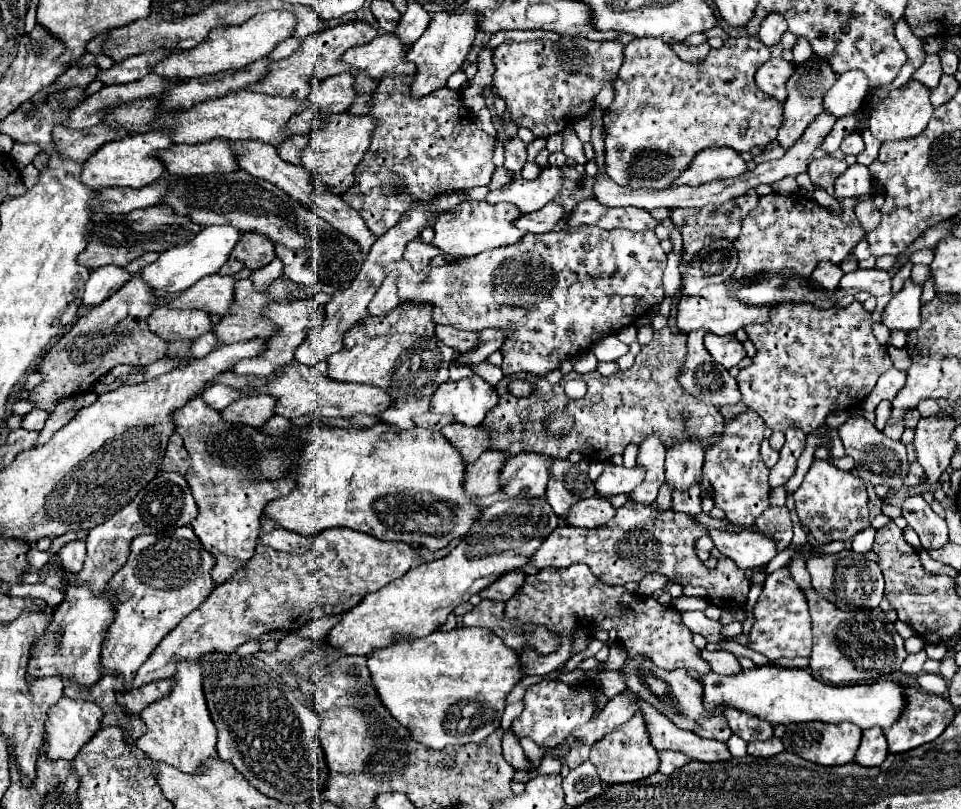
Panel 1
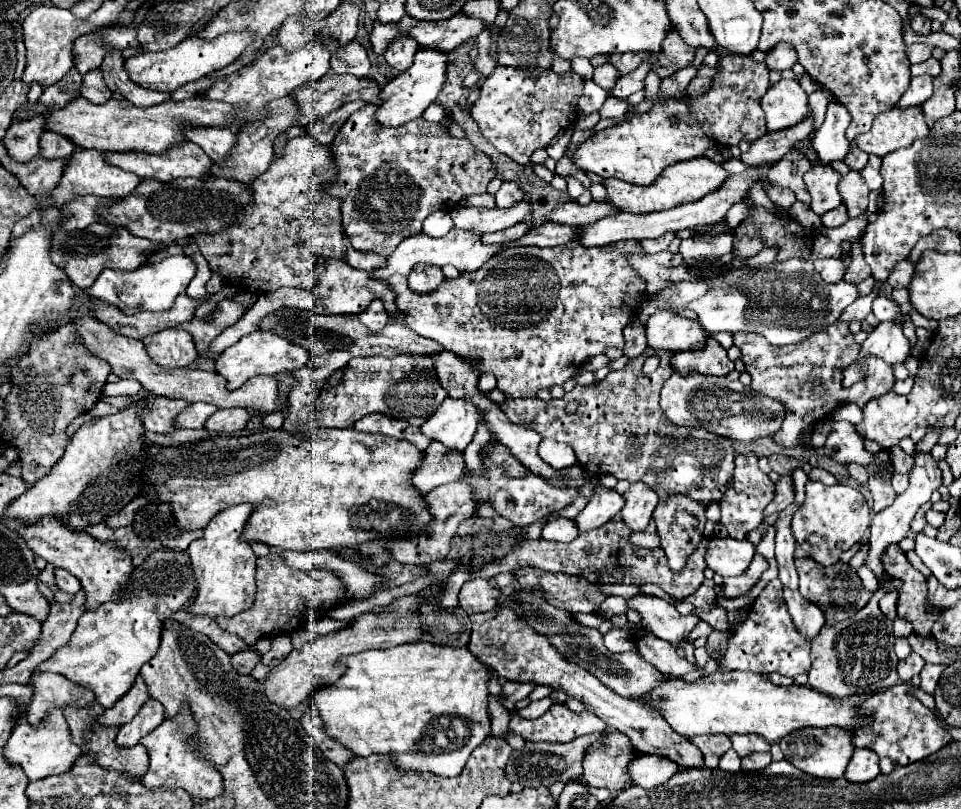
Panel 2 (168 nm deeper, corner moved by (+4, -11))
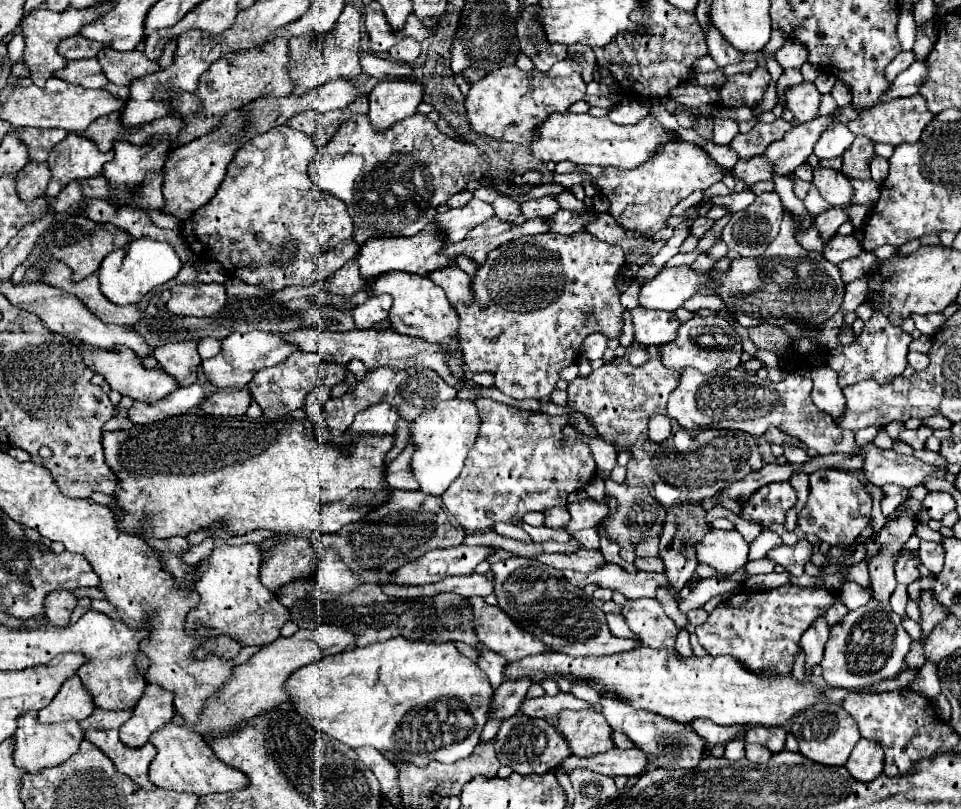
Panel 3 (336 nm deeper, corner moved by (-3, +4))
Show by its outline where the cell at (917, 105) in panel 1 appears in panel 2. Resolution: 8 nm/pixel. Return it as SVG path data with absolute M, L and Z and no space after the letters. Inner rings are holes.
M909 107L909 109L889 109L873 121L873 127L867 133L857 135L853 141L855 147L863 149L869 155L885 157L887 153L911 147L915 139L927 137L929 127L923 119L921 107Z

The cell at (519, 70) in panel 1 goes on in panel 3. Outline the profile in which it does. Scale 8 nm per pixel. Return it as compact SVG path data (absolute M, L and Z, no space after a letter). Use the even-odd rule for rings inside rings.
M562 60L548 72L532 70L530 74L512 64L486 74L470 86L466 94L466 114L478 134L514 144L532 144L548 116L552 112L566 112L574 102L584 98L584 92L586 82L582 80L582 66L574 60Z

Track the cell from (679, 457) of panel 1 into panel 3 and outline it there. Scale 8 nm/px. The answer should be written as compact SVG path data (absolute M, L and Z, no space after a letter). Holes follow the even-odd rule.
M686 502L680 506L672 506L666 512L666 522L662 528L662 536L660 536L660 558L664 560L666 566L666 576L672 584L672 588L682 590L688 580L694 576L694 570L698 566L696 560L696 544L702 540L704 532L708 532L710 526L706 524L706 510L702 506L702 502Z

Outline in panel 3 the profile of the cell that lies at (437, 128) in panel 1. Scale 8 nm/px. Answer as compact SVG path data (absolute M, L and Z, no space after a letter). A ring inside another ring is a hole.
M416 112L412 118L396 122L386 132L374 130L364 114L356 114L340 126L328 146L324 146L308 166L308 174L320 190L346 202L348 214L354 222L356 244L364 244L372 238L408 236L424 230L426 224L434 220L440 204L446 204L452 194L462 192L470 180L484 178L488 170L490 158L486 152L482 152L476 144L442 134L438 126L420 112Z

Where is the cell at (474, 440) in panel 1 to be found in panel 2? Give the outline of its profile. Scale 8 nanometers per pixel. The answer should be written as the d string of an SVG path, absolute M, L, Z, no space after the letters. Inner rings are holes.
M433 441L425 449L421 465L413 471L411 483L421 495L427 495L433 487L439 487L449 481L459 481L463 477L463 469L463 455Z

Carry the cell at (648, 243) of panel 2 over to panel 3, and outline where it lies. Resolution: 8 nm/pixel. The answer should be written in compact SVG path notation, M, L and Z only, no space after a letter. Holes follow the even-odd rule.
M684 142L668 144L656 160L648 160L636 170L612 170L606 168L604 176L596 180L600 192L610 200L610 210L614 220L626 230L636 230L644 238L652 238L656 232L666 228L670 210L688 194L696 190L708 190L712 184L720 182L724 168L698 144Z

